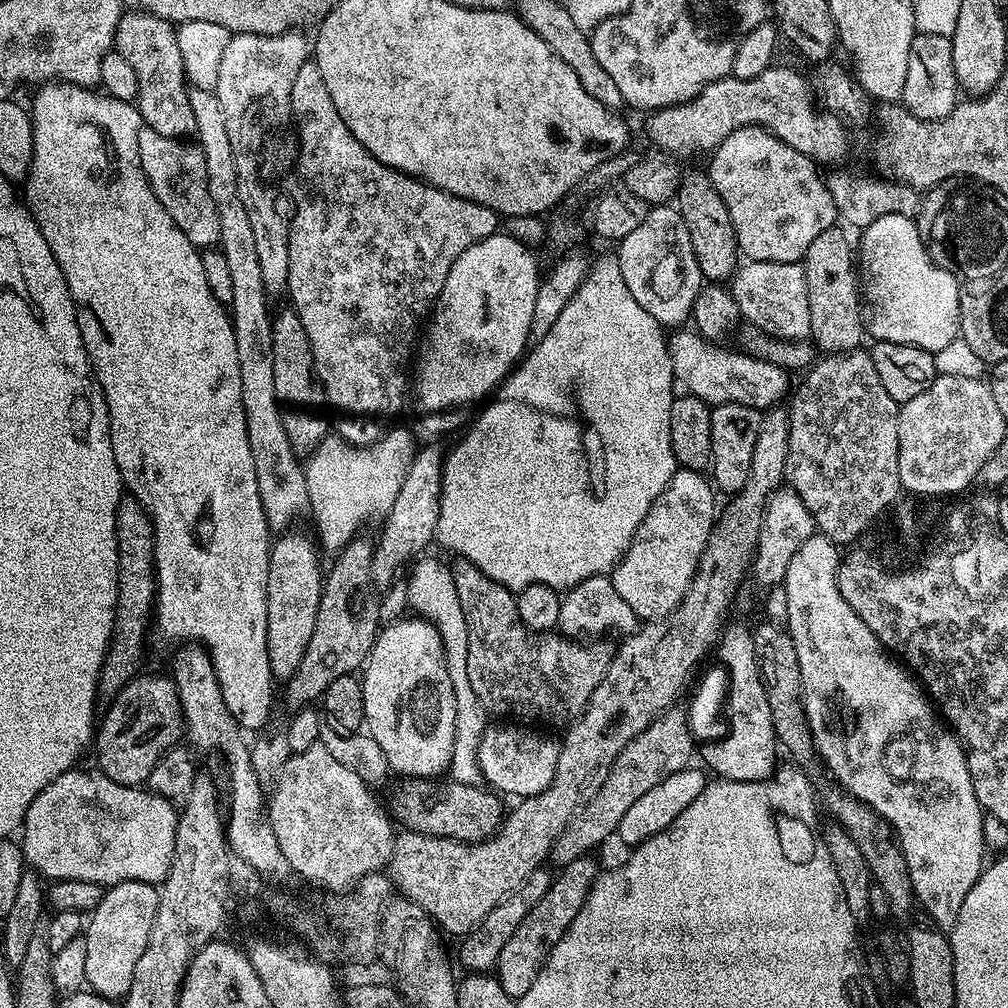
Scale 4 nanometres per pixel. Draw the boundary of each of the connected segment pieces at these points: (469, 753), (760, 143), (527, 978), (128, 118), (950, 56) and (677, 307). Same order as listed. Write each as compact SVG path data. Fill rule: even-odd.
M440 560L415 561L416 569L412 577L407 577L408 603L417 617L429 620L442 638L442 646L446 654L446 666L450 670L450 682L454 686L456 699L456 721L454 722L454 750L448 763L451 779L458 784L484 784L484 776L480 773L478 762L478 746L484 737L486 727L486 709L480 705L480 699L474 694L474 686L470 686L470 674L466 674L466 650L470 650L470 638L466 634L466 614L462 614L462 602L458 602L458 590L454 586L452 568Z
M743 128L730 134L711 153L712 161L706 165L710 182L714 182L714 190L718 190L722 202L726 202L726 210L730 210L730 222L734 222L736 246L741 253L745 252L748 260L762 262L778 262L779 264L795 264L803 261L806 250L810 250L810 242L822 234L822 230L833 227L838 217L834 198L828 189L827 179L820 176L821 169L811 156L794 150L794 146L786 146L772 132L764 128Z
M579 856L557 872L560 873L552 876L552 885L548 887L546 894L542 894L542 902L538 902L538 906L534 906L534 910L530 910L530 914L522 918L518 930L510 934L510 942L506 942L506 946L502 946L502 954L498 954L494 975L502 990L506 990L506 994L513 998L526 994L526 990L534 986L534 978L538 978L552 947L562 938L570 922L578 918L598 875L595 862L588 856Z
M49 82L35 89L36 97L30 103L32 130L34 132L34 154L30 162L30 170L22 185L22 199L28 212L34 218L38 230L42 230L42 238L46 238L46 246L54 254L62 274L66 278L66 286L76 304L76 321L82 334L82 342L86 346L88 362L92 366L92 375L100 385L100 393L108 407L108 425L112 431L114 446L114 462L118 462L120 479L123 487L130 491L131 499L145 508L152 519L154 534L154 562L156 563L156 603L154 605L154 628L160 631L165 641L172 642L172 612L200 612L200 641L208 649L212 657L212 665L220 683L220 690L228 713L235 718L241 729L265 727L268 720L268 680L273 679L268 661L266 646L266 630L268 615L266 614L266 578L268 577L268 554L270 551L270 529L268 519L262 510L262 498L258 498L258 474L254 474L254 454L250 450L250 438L246 426L246 414L242 402L242 370L238 366L238 346L234 338L231 315L225 305L219 304L210 294L210 286L206 286L206 270L201 249L196 248L178 230L174 218L166 214L166 206L158 202L154 190L148 184L146 174L142 170L142 162L138 158L138 134L142 127L140 110L135 103L119 100L107 94L101 94L92 88L79 88L77 84ZM216 628L224 628L224 648L228 652L220 652L220 644L212 644L220 632ZM228 632L244 632L244 640L236 640L236 636L228 636Z
M917 32L910 42L910 58L906 58L906 82L904 83L903 107L910 114L923 120L944 120L946 114L956 109L958 97L956 92L961 86L954 74L954 54L952 41L942 34Z
M656 206L626 238L619 241L618 259L622 279L638 306L665 326L680 326L692 315L692 307L702 287L702 277L694 246L690 242L690 230L682 222L682 214L675 206Z

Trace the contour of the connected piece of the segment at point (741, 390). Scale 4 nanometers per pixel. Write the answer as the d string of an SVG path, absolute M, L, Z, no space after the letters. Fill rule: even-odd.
M676 330L668 336L668 353L672 374L684 383L683 391L690 396L705 400L710 406L717 404L741 404L767 410L777 407L780 400L789 395L789 373L777 364L746 355L742 350L727 352L719 343L706 340L695 331Z

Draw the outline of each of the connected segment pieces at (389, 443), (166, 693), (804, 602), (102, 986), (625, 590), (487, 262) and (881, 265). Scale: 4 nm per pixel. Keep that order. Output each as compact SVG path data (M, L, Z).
M396 428L387 436L388 433L379 442L369 446L353 446L343 442L339 435L329 434L316 447L315 452L307 457L304 464L304 477L308 491L308 507L310 516L316 519L316 528L320 531L319 547L325 553L328 551L332 552L331 554L339 554L345 551L348 544L357 539L360 531L371 520L383 521L394 506L394 500L398 497L403 480L407 476L409 463L414 455L414 447L412 448L411 434L404 428Z
M144 675L129 680L124 689L116 693L104 721L102 716L94 732L95 763L100 771L120 784L143 785L160 757L182 736L180 698L175 684L167 675Z
M817 532L813 533L802 546L798 546L798 554L794 554L794 558L790 558L790 567L786 570L782 585L786 592L789 611L786 631L792 636L794 650L798 650L798 666L802 674L802 684L808 684L808 696L840 696L840 704L844 704L844 708L848 708L848 704L856 704L856 732L852 732L852 744L848 744L848 740L844 740L844 736L848 736L848 732L844 732L844 728L848 728L848 724L840 724L840 744L844 744L844 752L852 752L852 768L856 768L856 772L840 772L839 787L843 788L849 796L853 796L855 800L870 805L892 828L896 842L900 845L902 854L906 858L906 866L910 870L910 882L915 899L919 903L920 900L924 903L924 908L928 911L929 916L927 919L935 927L950 930L958 918L958 910L962 910L962 902L966 902L966 894L970 894L970 886L974 886L974 882L979 878L986 864L986 859L984 860L986 849L983 842L985 813L981 809L978 798L974 794L974 786L970 782L968 758L963 746L938 719L937 709L923 687L889 655L880 639L870 630L870 626L866 626L866 622L862 622L862 618L858 618L858 614L850 608L850 603L842 598L838 578L841 559L841 549L832 540Z
M139 881L116 884L103 893L84 932L87 942L84 978L91 991L115 1000L127 995L133 982L134 969L149 941L159 901L159 889Z
M680 468L670 478L668 488L658 494L646 518L642 518L642 526L638 526L626 554L610 573L614 590L634 610L637 621L660 620L682 602L702 554L708 549L712 525L718 515L715 495L705 473Z
M497 234L482 238L482 242L467 248L458 262L450 266L450 274L446 274L440 298L426 324L426 335L418 352L420 373L414 376L414 396L416 392L416 400L424 411L426 431L454 431L460 424L460 416L456 411L467 404L478 403L483 396L491 397L529 351L531 319L542 281L542 270L540 272L532 252L535 251L515 236Z
M911 215L874 218L859 233L858 280L862 285L862 315L873 341L918 346L935 353L960 336L960 287L949 269L932 259Z

